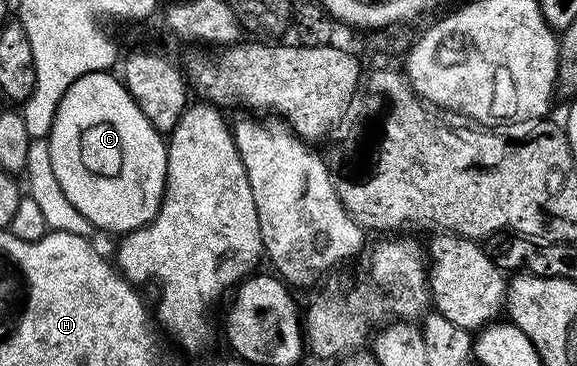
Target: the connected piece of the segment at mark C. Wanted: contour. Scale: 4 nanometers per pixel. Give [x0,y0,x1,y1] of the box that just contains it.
[47,72,168,233]

